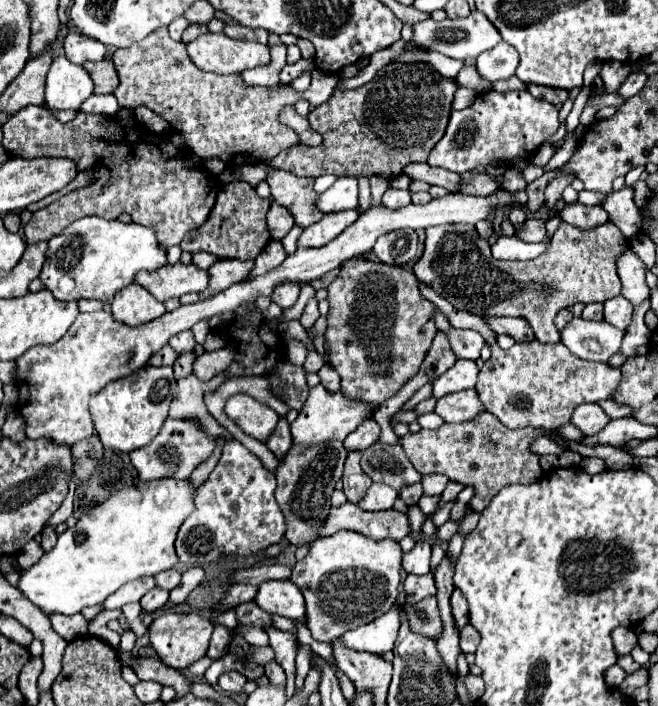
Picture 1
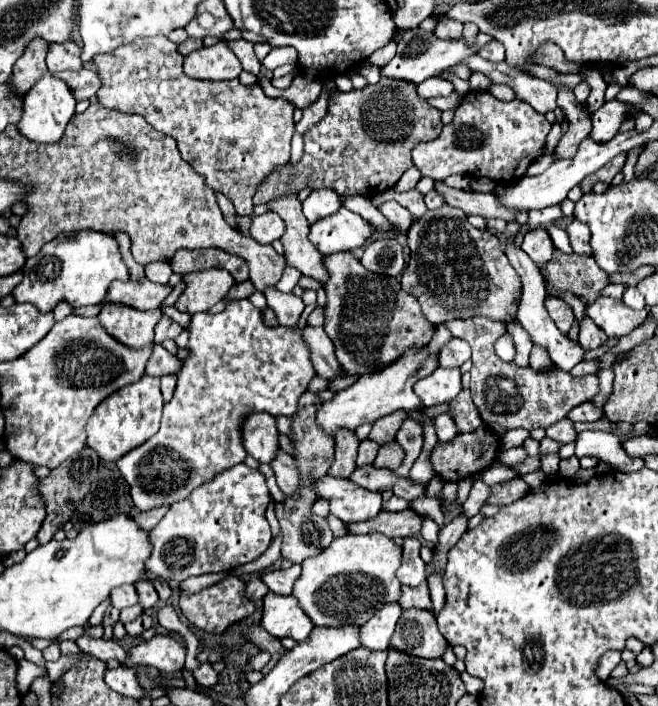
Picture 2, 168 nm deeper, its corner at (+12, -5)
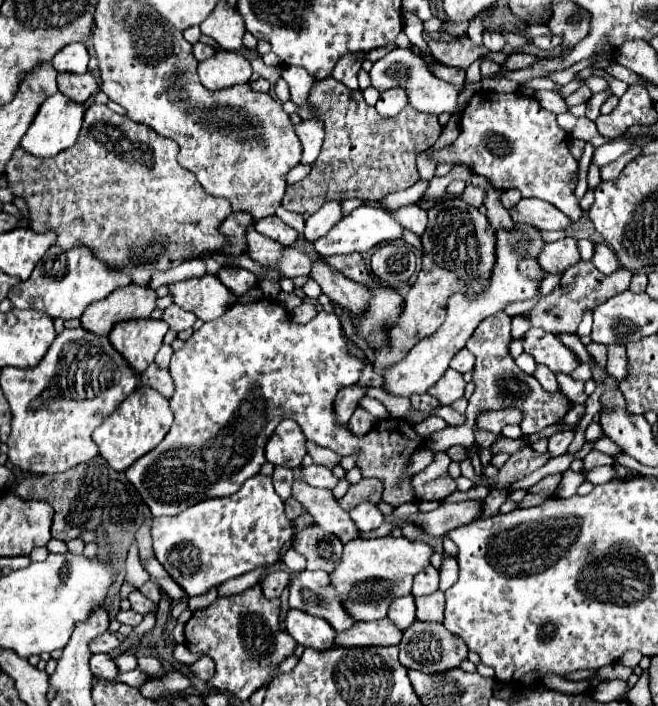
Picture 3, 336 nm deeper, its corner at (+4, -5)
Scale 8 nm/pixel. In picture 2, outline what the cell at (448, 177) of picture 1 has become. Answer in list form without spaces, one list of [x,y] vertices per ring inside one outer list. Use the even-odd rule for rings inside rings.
[[[436,183],[434,189],[444,195],[448,205],[464,209],[468,215],[496,217],[496,219],[504,219],[504,221],[512,223],[512,221],[516,221],[516,213],[520,211],[520,209],[512,209],[512,207],[506,207],[504,203],[500,203],[494,193],[462,191],[462,189],[446,187],[444,183]]]

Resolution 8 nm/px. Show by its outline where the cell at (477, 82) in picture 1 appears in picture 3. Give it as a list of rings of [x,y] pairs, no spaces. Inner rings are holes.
[[[394,49],[390,51],[388,55],[384,55],[382,59],[378,59],[370,71],[370,77],[372,77],[372,87],[378,89],[378,91],[386,91],[390,87],[406,87],[408,89],[408,99],[410,99],[410,105],[418,111],[424,111],[424,113],[434,113],[434,115],[440,115],[444,111],[450,111],[452,115],[458,113],[458,103],[456,103],[456,97],[458,97],[458,89],[448,83],[448,81],[442,81],[438,77],[434,77],[428,67],[426,67],[426,61],[422,57],[416,57],[410,49]]]

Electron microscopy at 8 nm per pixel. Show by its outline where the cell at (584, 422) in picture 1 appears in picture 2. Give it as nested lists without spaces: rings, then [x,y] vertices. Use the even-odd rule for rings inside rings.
[[[564,419],[564,421],[558,421],[556,425],[548,427],[546,429],[546,437],[566,445],[566,443],[572,443],[578,437],[578,433],[574,431],[574,423],[570,419]]]

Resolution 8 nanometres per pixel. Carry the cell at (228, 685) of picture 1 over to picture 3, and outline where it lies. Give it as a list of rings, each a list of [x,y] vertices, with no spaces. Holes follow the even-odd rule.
[[[202,657],[202,659],[198,659],[196,663],[192,663],[192,665],[190,665],[190,671],[192,671],[194,675],[198,675],[200,679],[208,681],[208,679],[212,679],[212,677],[214,677],[216,667],[214,667],[214,661],[212,661],[210,657]]]

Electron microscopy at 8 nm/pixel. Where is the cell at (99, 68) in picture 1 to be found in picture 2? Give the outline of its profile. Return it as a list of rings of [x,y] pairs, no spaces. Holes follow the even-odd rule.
[[[80,69],[80,71],[62,71],[62,73],[54,73],[54,77],[60,77],[72,91],[76,101],[82,99],[90,99],[92,95],[96,95],[96,91],[100,89],[100,77],[90,71],[90,69]]]

